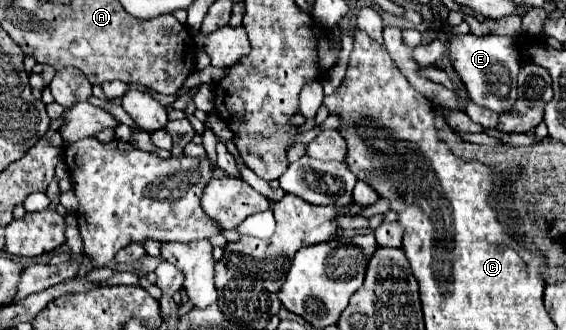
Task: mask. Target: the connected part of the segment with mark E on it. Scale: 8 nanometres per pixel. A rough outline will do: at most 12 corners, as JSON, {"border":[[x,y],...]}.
{"border":[[449,35],[469,99],[495,113],[517,101],[511,37]]}

